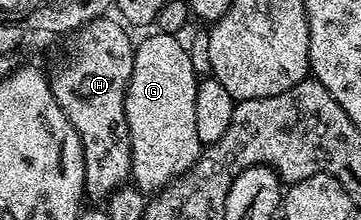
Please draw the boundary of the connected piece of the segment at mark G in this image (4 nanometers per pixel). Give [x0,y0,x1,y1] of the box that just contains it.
[124,31,202,195]

